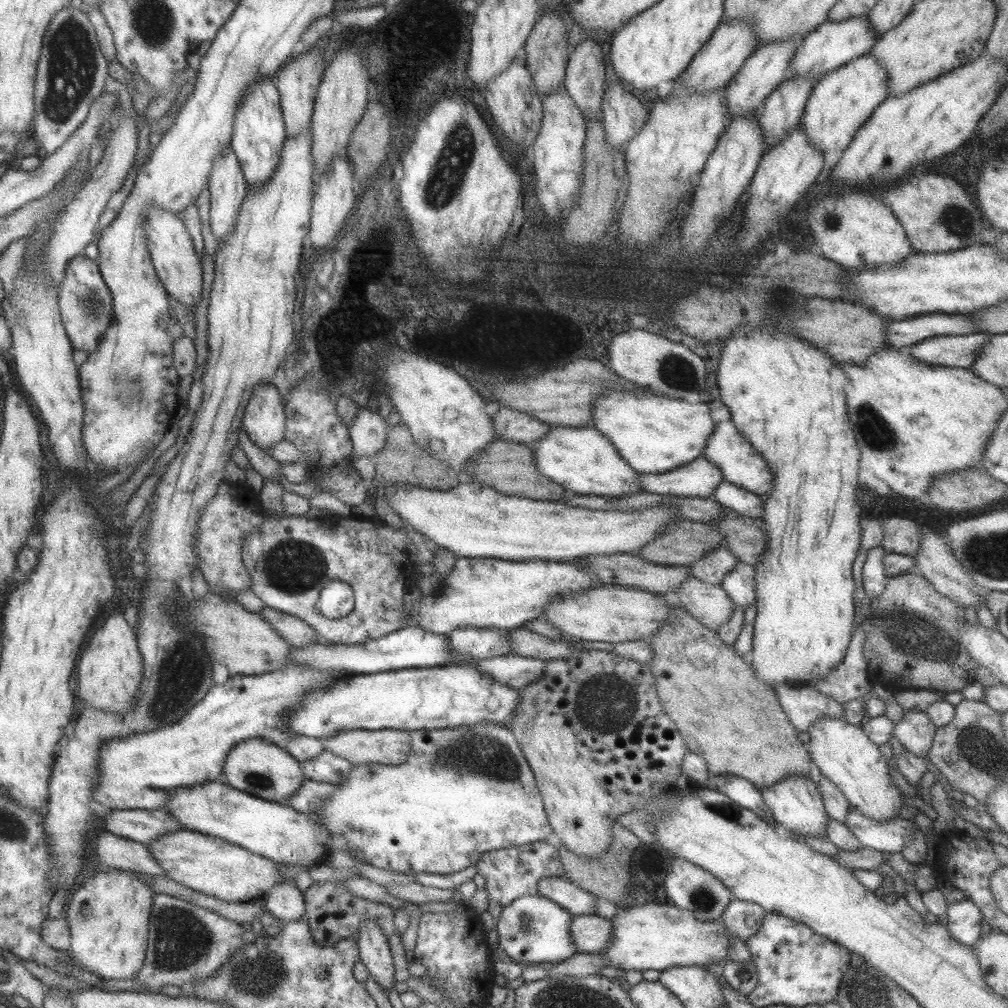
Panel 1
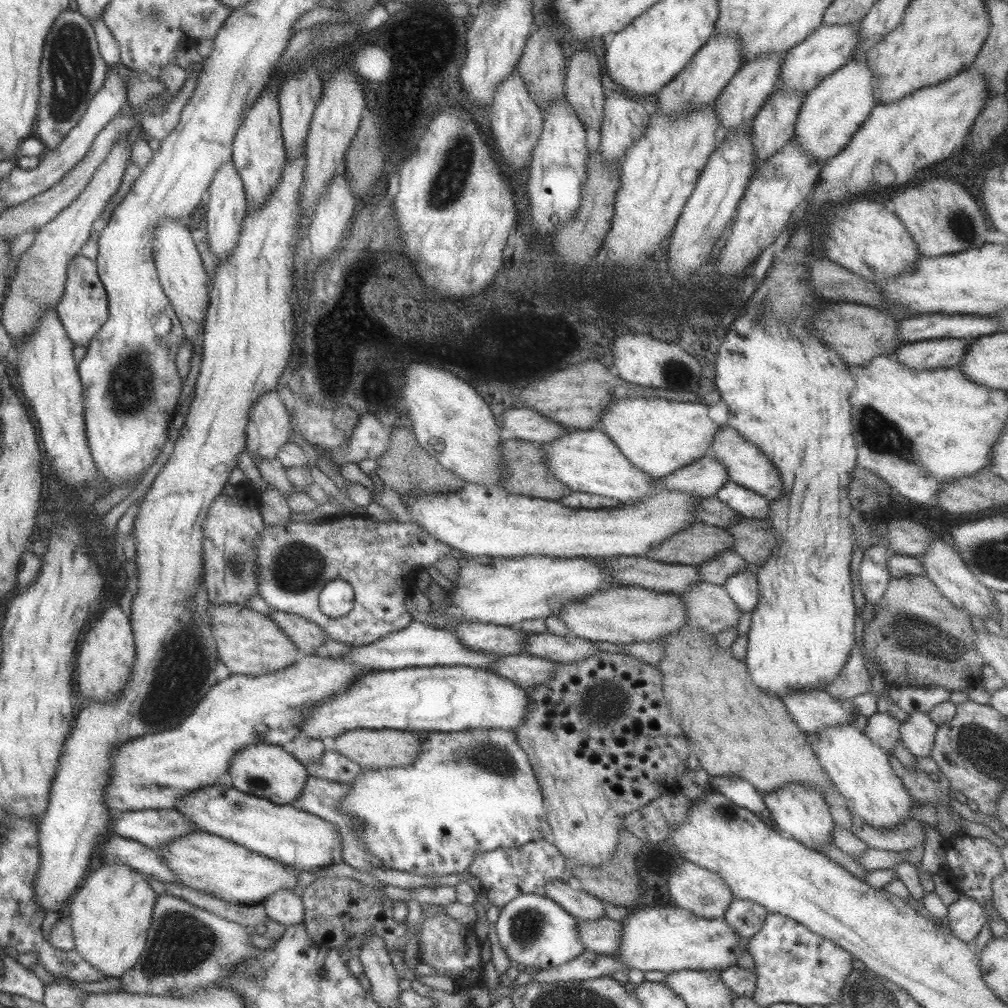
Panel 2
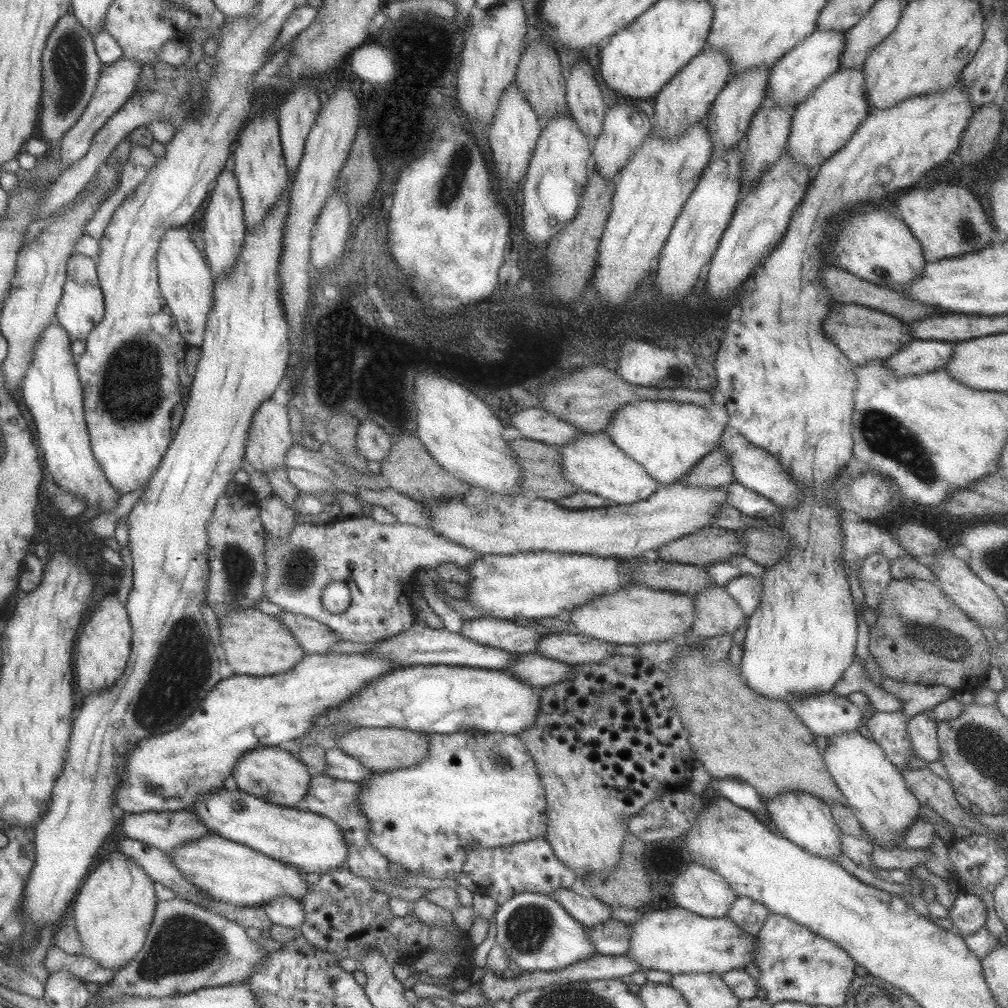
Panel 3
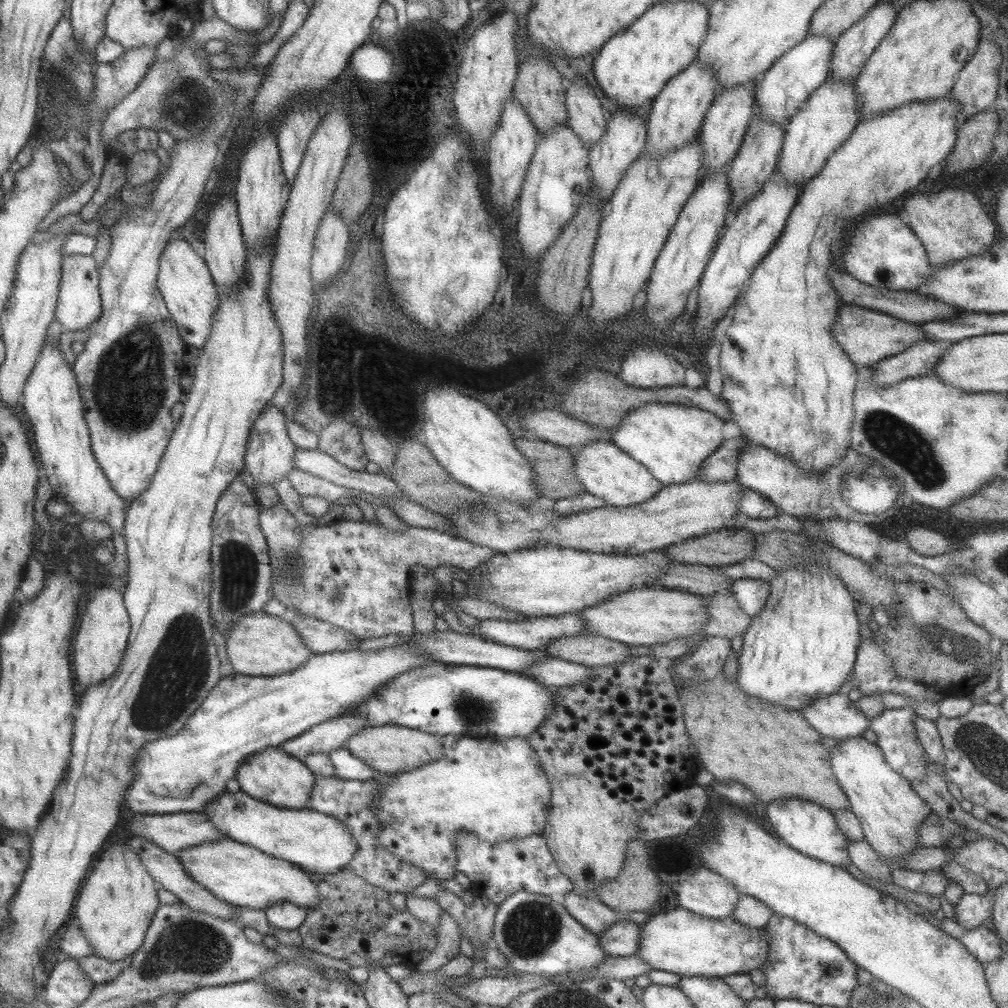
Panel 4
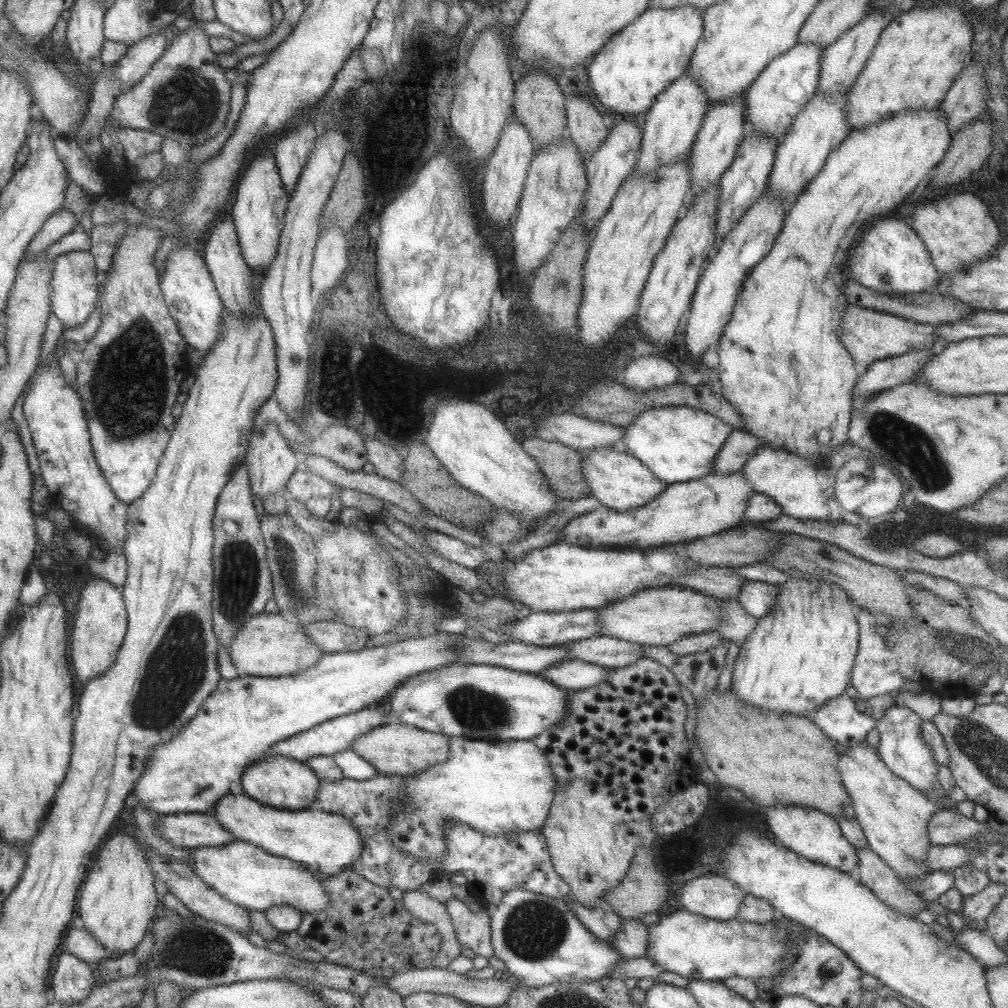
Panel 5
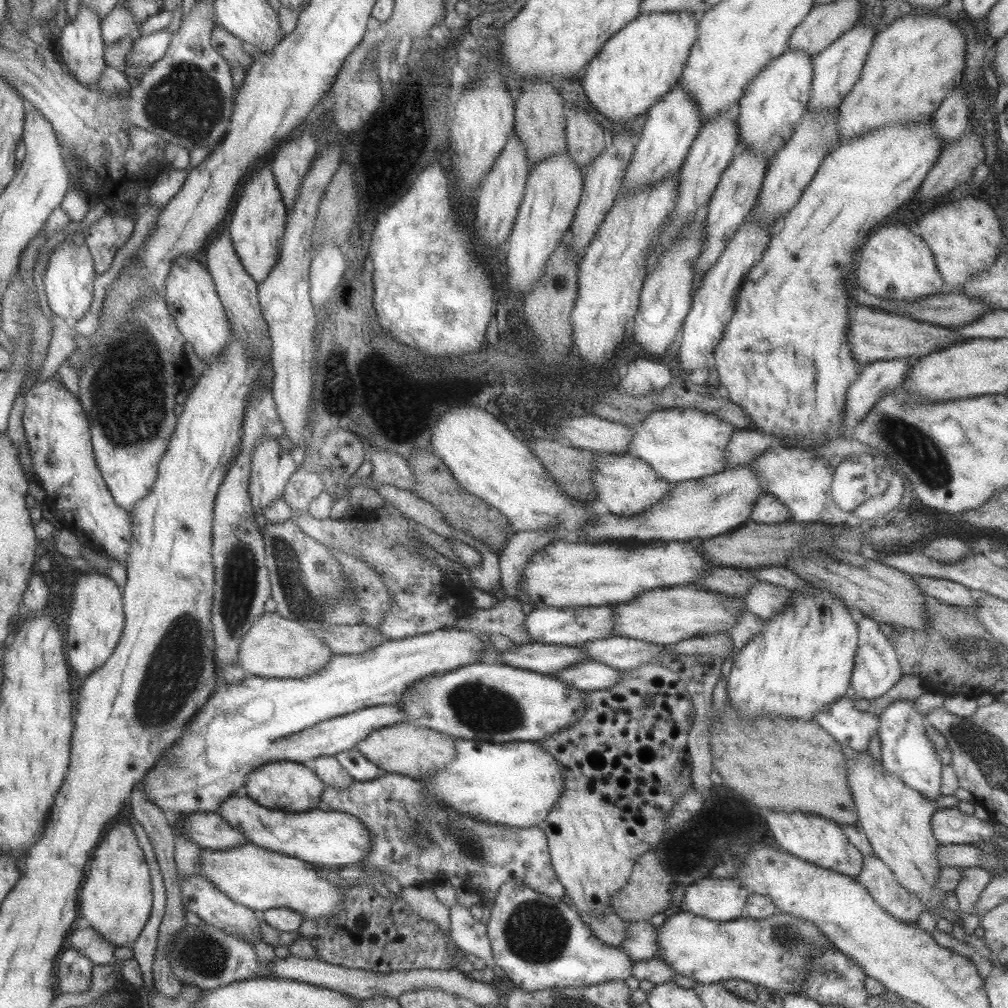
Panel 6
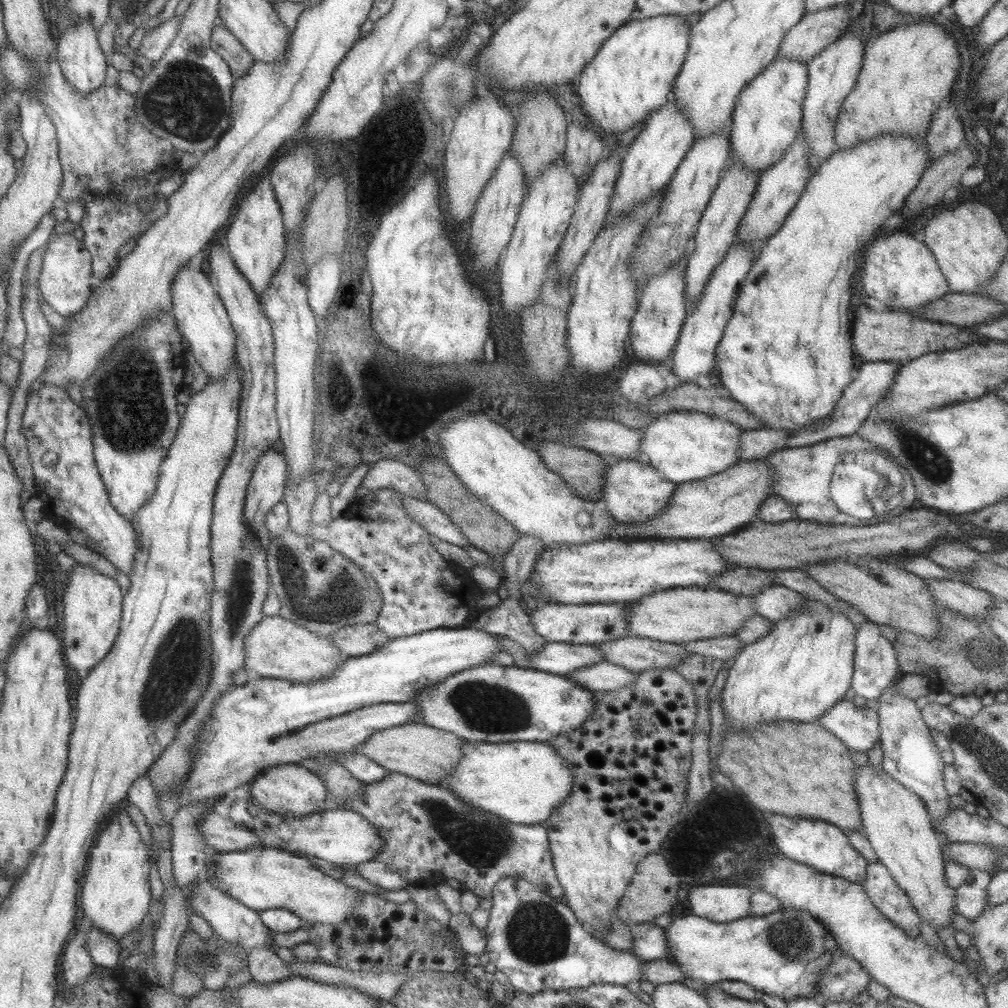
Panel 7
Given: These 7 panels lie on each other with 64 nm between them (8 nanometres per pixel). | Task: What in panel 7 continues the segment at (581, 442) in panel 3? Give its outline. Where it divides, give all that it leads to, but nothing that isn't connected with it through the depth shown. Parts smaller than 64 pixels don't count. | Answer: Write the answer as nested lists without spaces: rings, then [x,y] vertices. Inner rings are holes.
[[[610,460],[608,467],[604,472],[602,486],[602,498],[606,503],[605,511],[610,515],[613,521],[622,524],[640,524],[647,522],[653,517],[659,515],[663,507],[669,502],[676,484],[665,480],[651,465],[642,460]]]

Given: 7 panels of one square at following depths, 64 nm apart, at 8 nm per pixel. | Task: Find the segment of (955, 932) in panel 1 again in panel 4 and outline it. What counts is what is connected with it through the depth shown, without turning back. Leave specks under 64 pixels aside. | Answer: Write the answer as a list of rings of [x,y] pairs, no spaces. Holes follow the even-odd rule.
[[[988,888],[984,894],[963,893],[954,906],[956,922],[965,928],[975,928],[988,921],[994,903],[994,891]]]

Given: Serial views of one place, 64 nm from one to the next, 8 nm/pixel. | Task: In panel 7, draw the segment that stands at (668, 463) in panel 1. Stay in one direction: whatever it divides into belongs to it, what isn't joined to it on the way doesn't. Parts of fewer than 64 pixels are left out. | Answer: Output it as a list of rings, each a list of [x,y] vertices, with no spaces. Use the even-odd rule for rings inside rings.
[[[693,410],[666,412],[641,429],[643,438],[640,442],[640,454],[644,461],[651,465],[665,480],[677,485],[681,482],[699,480],[723,472],[726,468],[733,466],[738,461],[742,431],[736,424],[723,417],[719,418],[703,412]]]

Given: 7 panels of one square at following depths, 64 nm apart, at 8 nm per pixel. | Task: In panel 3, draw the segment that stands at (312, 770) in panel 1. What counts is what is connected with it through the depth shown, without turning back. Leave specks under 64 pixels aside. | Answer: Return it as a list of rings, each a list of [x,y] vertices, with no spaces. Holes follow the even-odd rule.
[[[331,748],[324,752],[325,762],[325,775],[335,780],[347,780],[347,782],[361,782],[371,775],[365,766],[355,758],[347,754],[343,754],[339,748]]]

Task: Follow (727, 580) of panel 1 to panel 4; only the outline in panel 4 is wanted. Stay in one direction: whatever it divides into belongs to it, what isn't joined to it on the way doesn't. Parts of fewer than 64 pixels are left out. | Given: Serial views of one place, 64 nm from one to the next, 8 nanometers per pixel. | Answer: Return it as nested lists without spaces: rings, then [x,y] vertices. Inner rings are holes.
[[[737,578],[732,580],[731,595],[735,597],[740,609],[747,616],[754,617],[762,611],[770,591],[768,582],[756,578]]]

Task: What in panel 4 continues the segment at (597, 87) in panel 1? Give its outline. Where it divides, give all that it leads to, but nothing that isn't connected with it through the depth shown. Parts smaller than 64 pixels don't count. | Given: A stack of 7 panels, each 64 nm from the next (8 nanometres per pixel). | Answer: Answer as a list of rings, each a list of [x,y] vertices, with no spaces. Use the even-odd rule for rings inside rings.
[[[575,78],[564,96],[566,125],[577,135],[585,148],[591,148],[603,136],[605,119],[599,100],[585,80]]]

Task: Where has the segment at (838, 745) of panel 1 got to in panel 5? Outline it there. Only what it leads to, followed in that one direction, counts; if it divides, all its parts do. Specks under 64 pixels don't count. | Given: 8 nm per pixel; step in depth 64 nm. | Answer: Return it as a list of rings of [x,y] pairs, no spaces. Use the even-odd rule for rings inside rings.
[[[865,742],[859,743],[855,747],[847,748],[845,756],[839,755],[837,772],[839,772],[841,784],[843,784],[843,788],[847,791],[852,802],[855,812],[854,818],[857,819],[862,828],[867,847],[879,859],[883,860],[883,863],[893,869],[899,880],[904,880],[904,878],[923,878],[931,871],[923,862],[927,857],[927,849],[931,846],[929,844],[927,823],[929,817],[940,808],[940,804],[937,801],[929,800],[923,793],[913,789],[907,782],[887,771],[884,762],[879,759],[877,750],[869,748]]]

